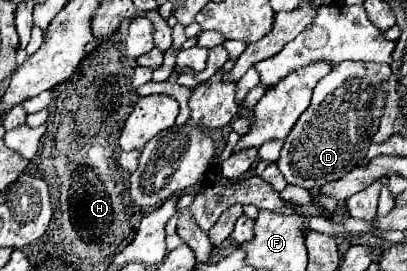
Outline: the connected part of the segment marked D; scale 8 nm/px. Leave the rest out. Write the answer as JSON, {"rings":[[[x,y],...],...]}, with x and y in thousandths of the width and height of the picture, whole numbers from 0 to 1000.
{"rings":[[[838,229],[813,273],[784,295],[764,391],[695,517],[681,620],[705,679],[774,694],[882,613],[912,539],[912,494],[921,494],[931,435],[941,428],[941,376],[951,362],[951,347],[941,347],[946,295],[951,236],[916,229]]]}

